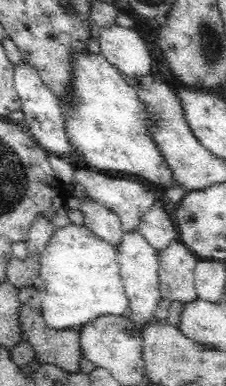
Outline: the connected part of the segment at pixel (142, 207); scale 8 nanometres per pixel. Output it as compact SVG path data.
M87 169L75 171L76 179L87 189L90 198L97 204L111 210L113 214L119 217L124 233L132 233L138 230L138 226L143 216L153 208L157 202L151 189L147 189L143 184L131 179L113 177L104 173L96 173Z

